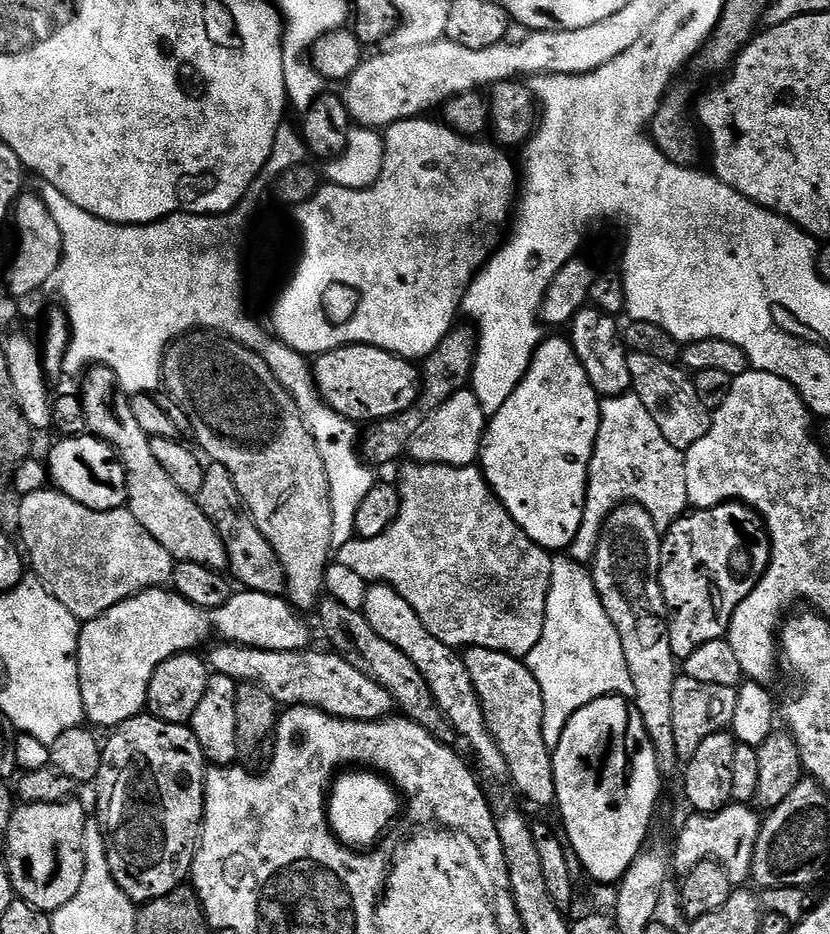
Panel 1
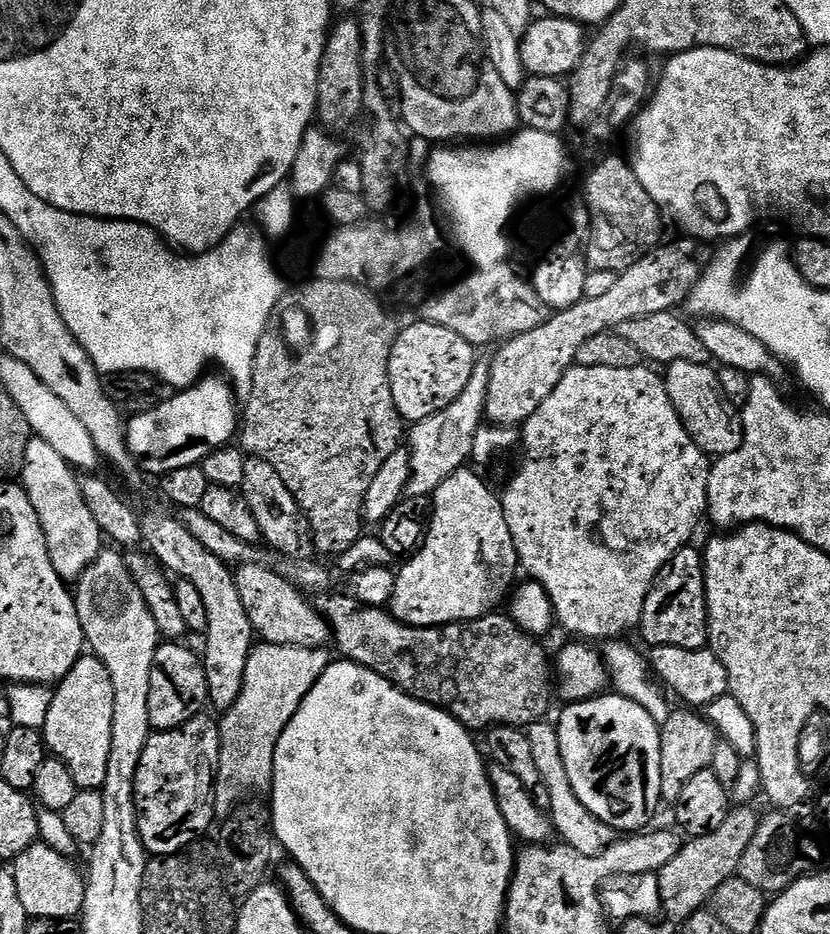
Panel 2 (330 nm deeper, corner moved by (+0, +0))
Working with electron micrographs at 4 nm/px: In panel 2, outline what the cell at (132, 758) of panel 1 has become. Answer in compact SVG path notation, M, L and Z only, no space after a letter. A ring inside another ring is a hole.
M194 716L168 732L153 731L134 762L134 771L130 776L130 792L132 788L132 796L136 799L134 832L140 835L149 857L174 856L185 851L193 843L191 840L199 832L206 831L208 823L214 820L214 765L220 752L220 730L217 721L207 720L206 716Z

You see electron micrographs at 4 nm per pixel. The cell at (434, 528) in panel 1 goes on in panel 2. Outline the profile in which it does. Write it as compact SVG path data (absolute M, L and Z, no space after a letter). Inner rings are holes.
M257 643L248 654L244 670L244 681L238 698L228 712L219 717L220 752L214 765L214 812L217 817L228 818L237 811L236 807L247 798L251 792L259 788L267 789L272 783L272 762L274 750L282 730L294 718L298 706L302 706L304 696L318 682L318 678L326 671L330 657L322 650L323 647L294 648L278 646L277 644Z

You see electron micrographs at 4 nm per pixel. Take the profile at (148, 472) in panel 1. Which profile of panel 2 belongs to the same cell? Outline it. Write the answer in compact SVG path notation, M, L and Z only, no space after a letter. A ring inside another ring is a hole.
M244 566L235 573L234 579L240 589L242 606L252 624L253 633L262 635L263 643L294 648L315 648L318 640L311 630L316 620L308 610L301 593L292 587L287 579L271 576L264 568Z

